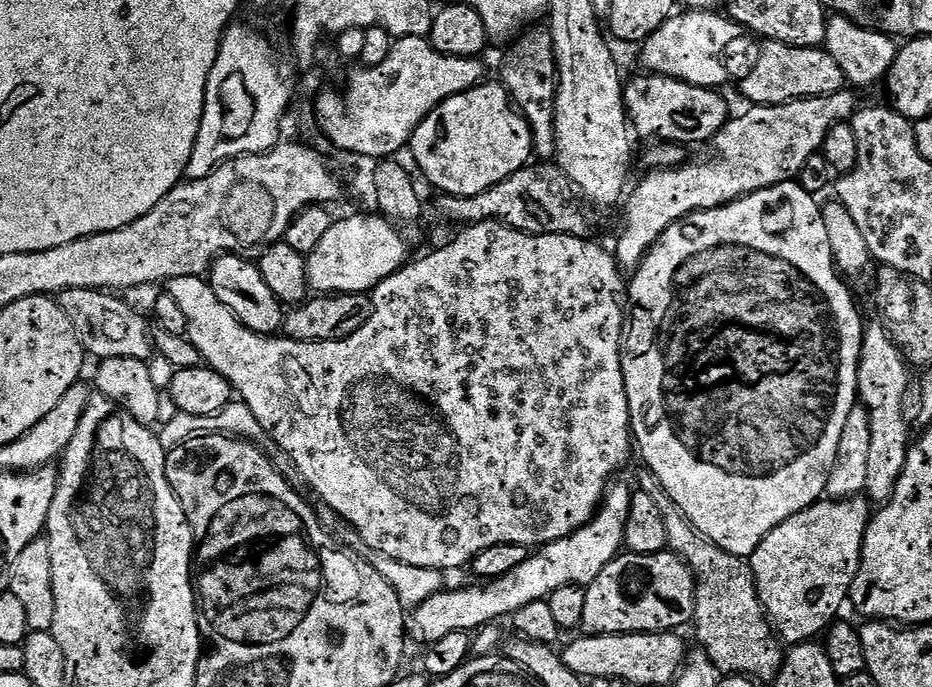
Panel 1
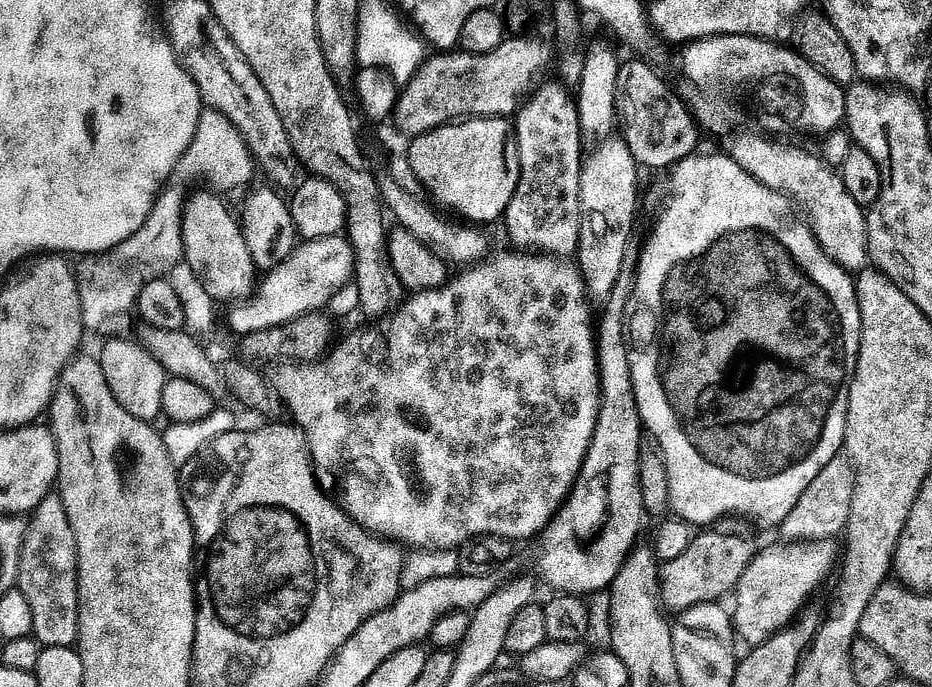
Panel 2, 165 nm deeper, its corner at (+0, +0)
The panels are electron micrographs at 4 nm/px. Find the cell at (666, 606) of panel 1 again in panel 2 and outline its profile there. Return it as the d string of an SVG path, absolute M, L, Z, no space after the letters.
M704 530L701 534L693 535L690 546L686 546L686 554L667 561L658 575L658 592L662 597L662 604L669 613L679 614L690 610L694 606L715 604L723 601L723 596L731 597L739 580L745 574L757 555L757 549L752 549L748 540L740 536L727 536L724 532Z

